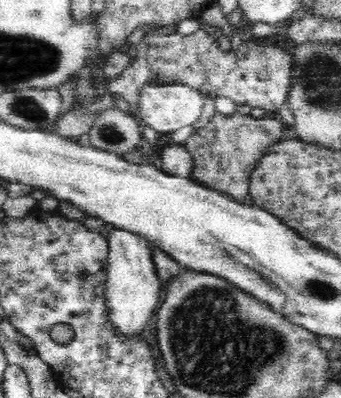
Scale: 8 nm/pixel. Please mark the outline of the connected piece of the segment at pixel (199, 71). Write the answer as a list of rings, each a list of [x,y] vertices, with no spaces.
[[[207,27],[182,36],[179,33],[149,32],[136,46],[135,58],[123,73],[107,85],[105,92],[89,106],[73,106],[62,114],[52,130],[55,134],[75,142],[90,129],[96,116],[109,107],[117,107],[115,100],[123,98],[129,104],[137,104],[140,92],[147,84],[187,84],[197,89],[206,99],[229,98],[237,104],[249,104],[252,108],[263,108],[277,112],[285,106],[293,84],[292,55],[277,43],[263,44],[245,37],[237,49],[223,51]]]

